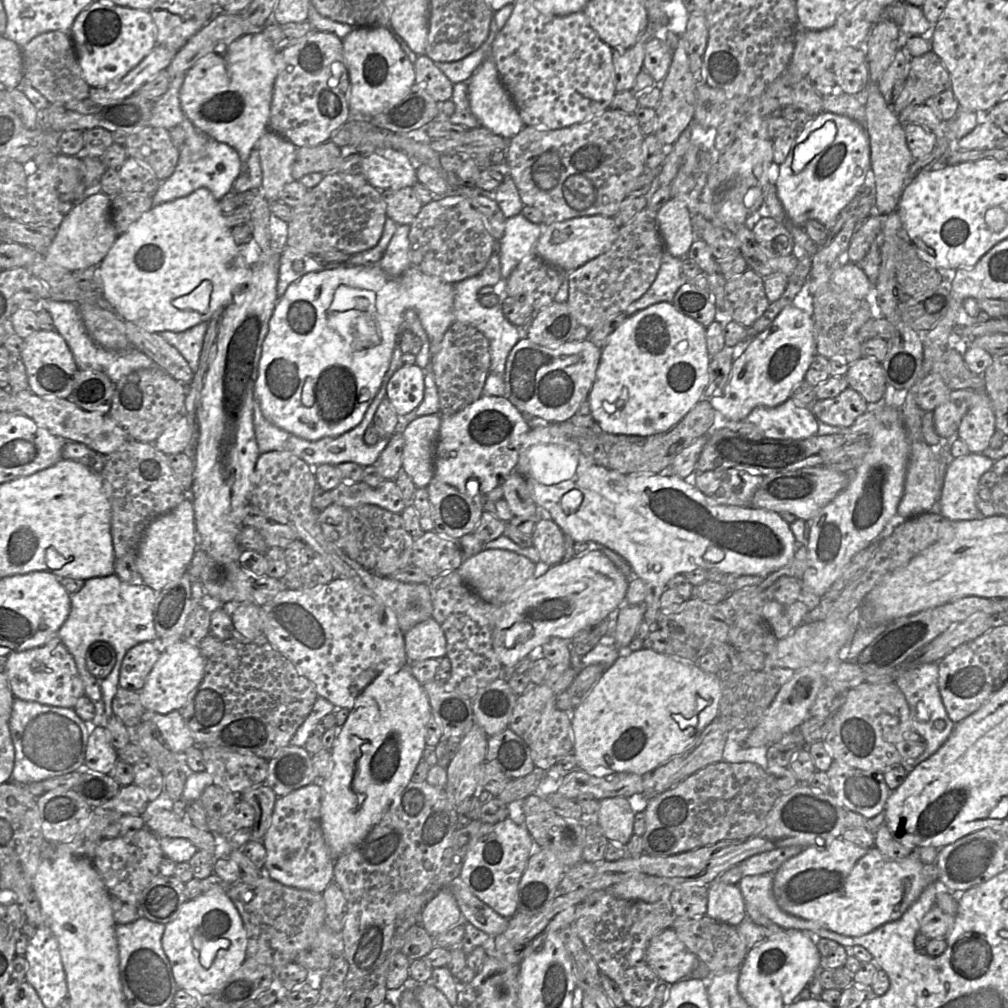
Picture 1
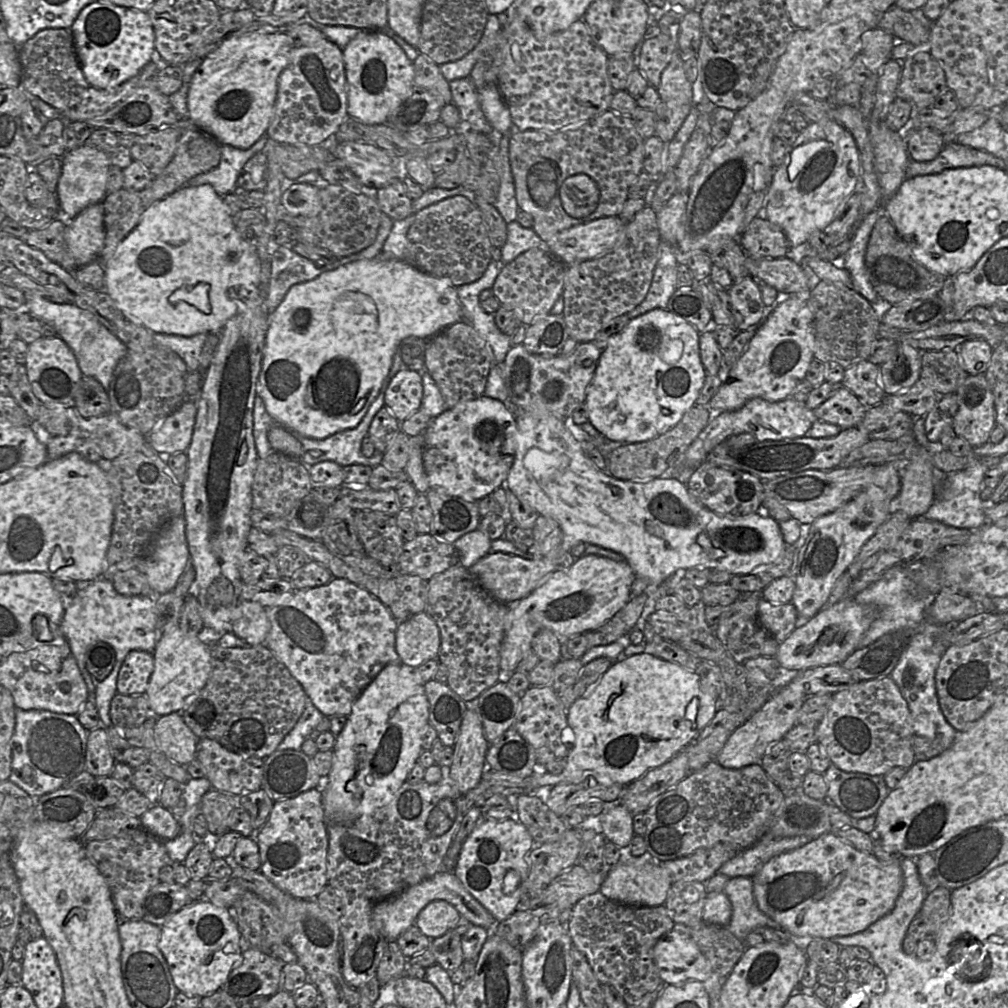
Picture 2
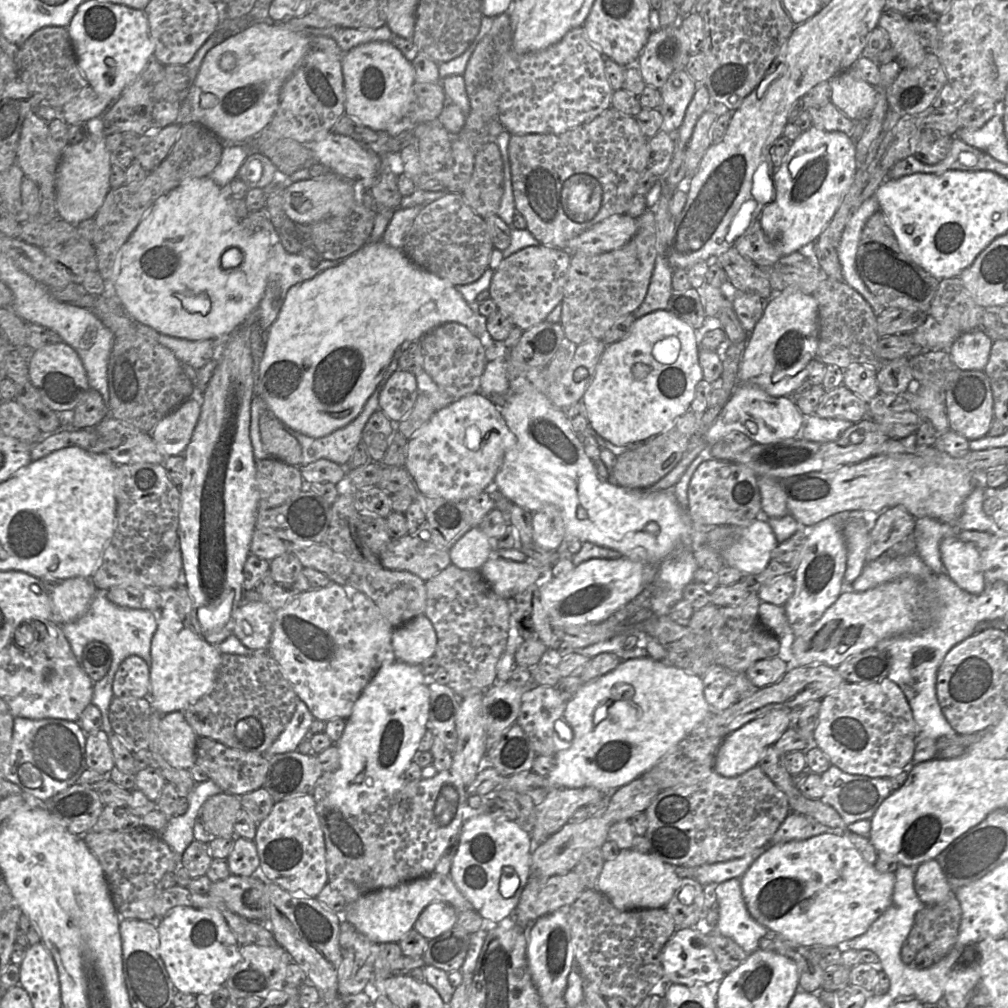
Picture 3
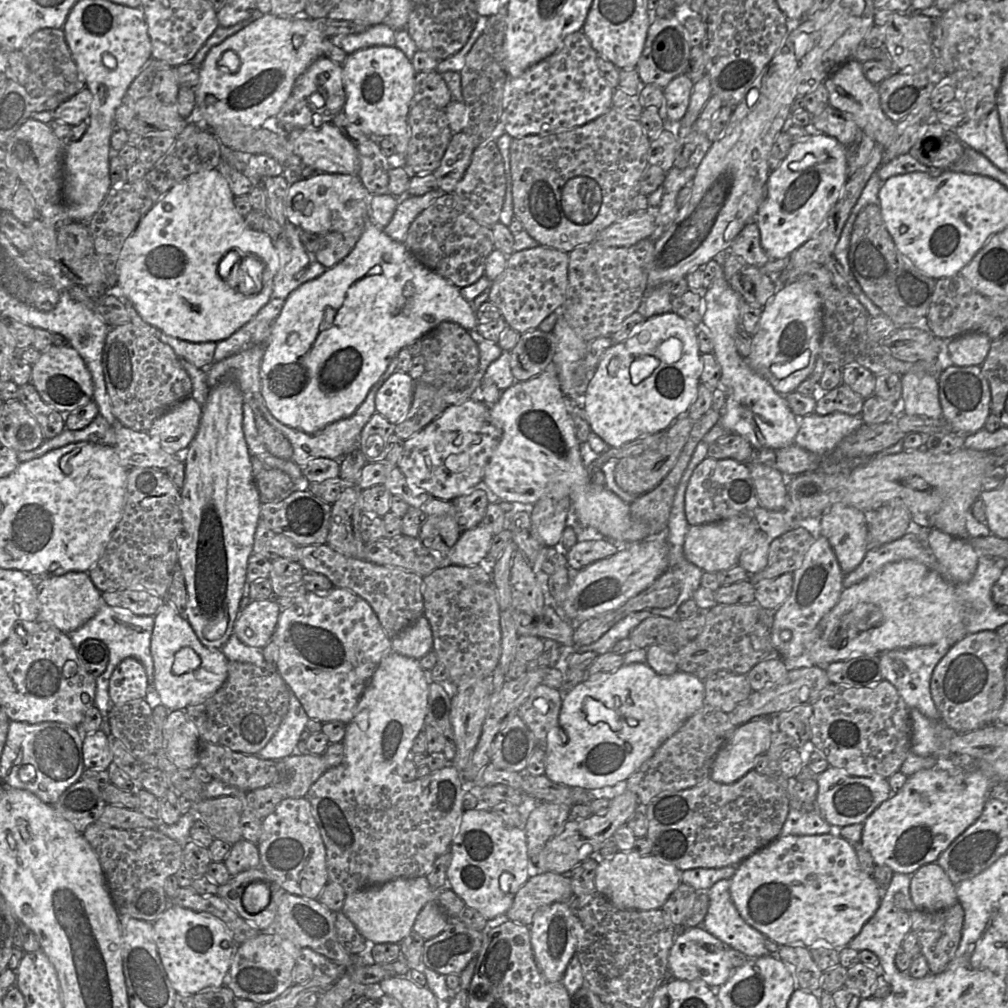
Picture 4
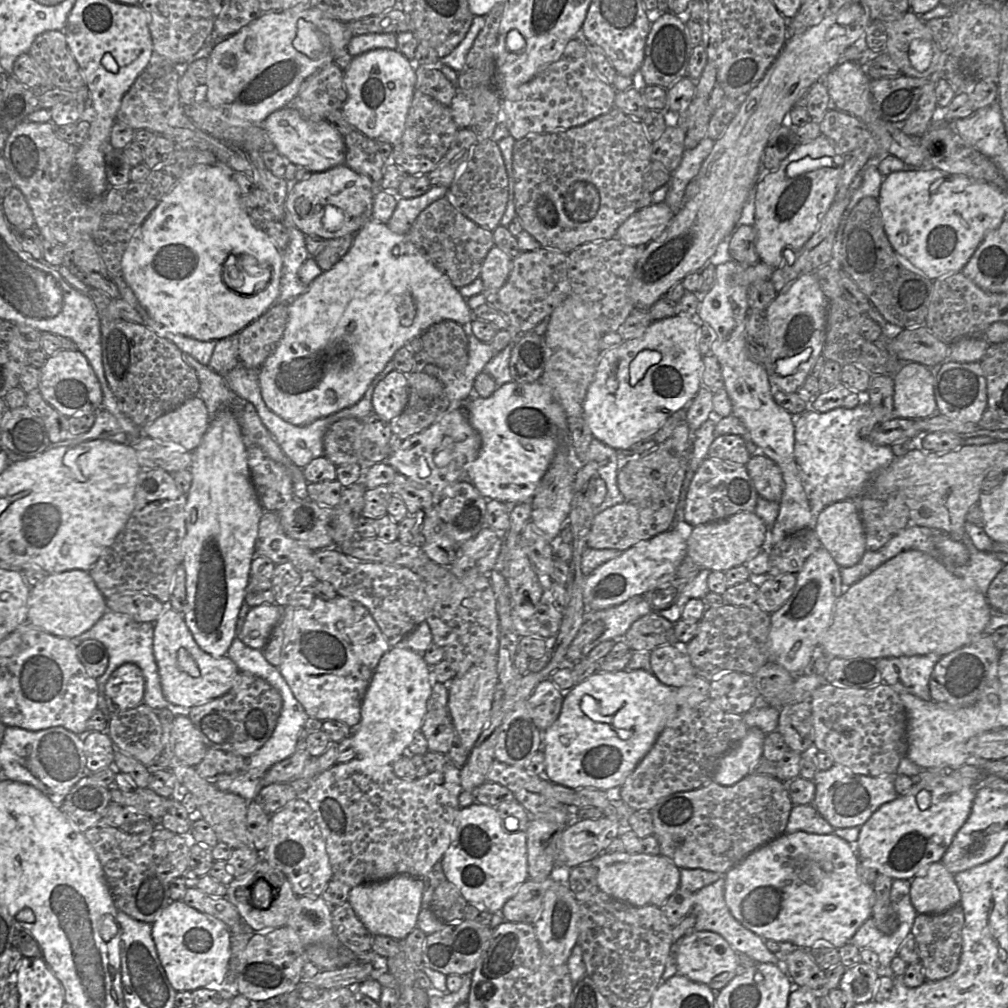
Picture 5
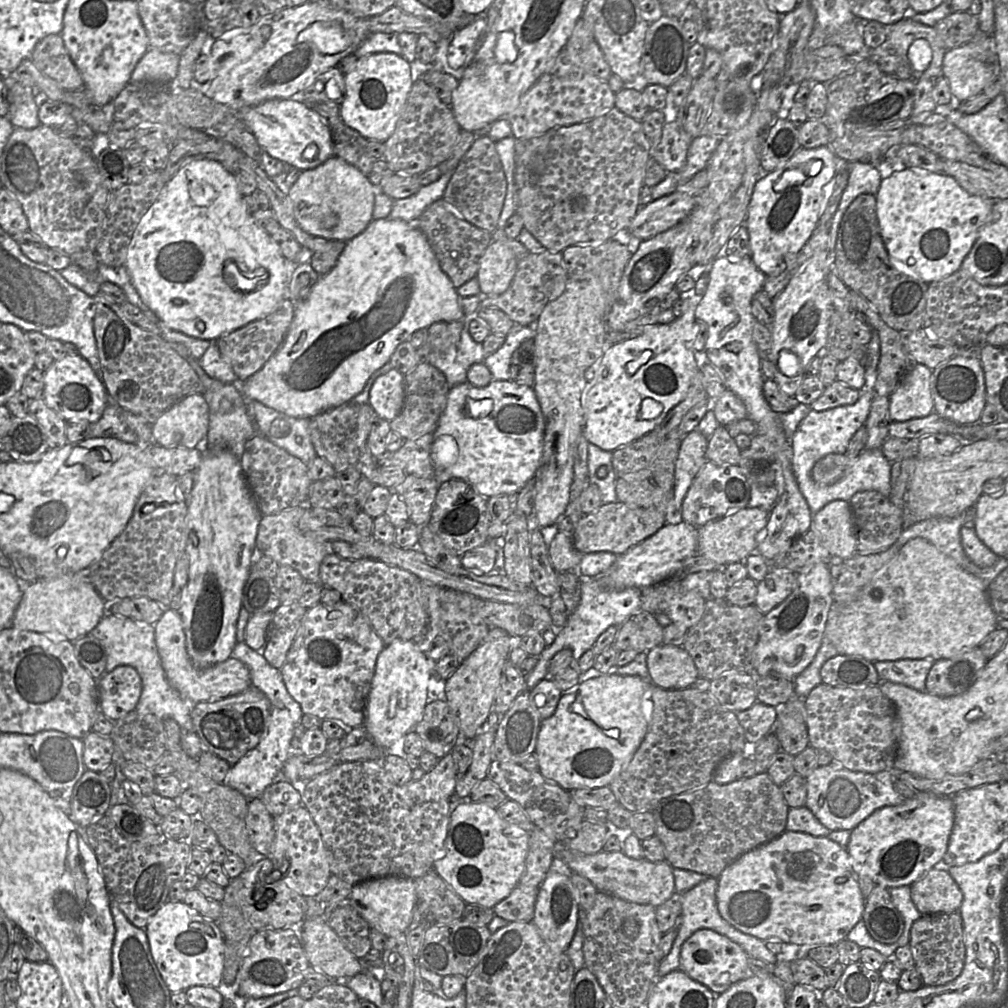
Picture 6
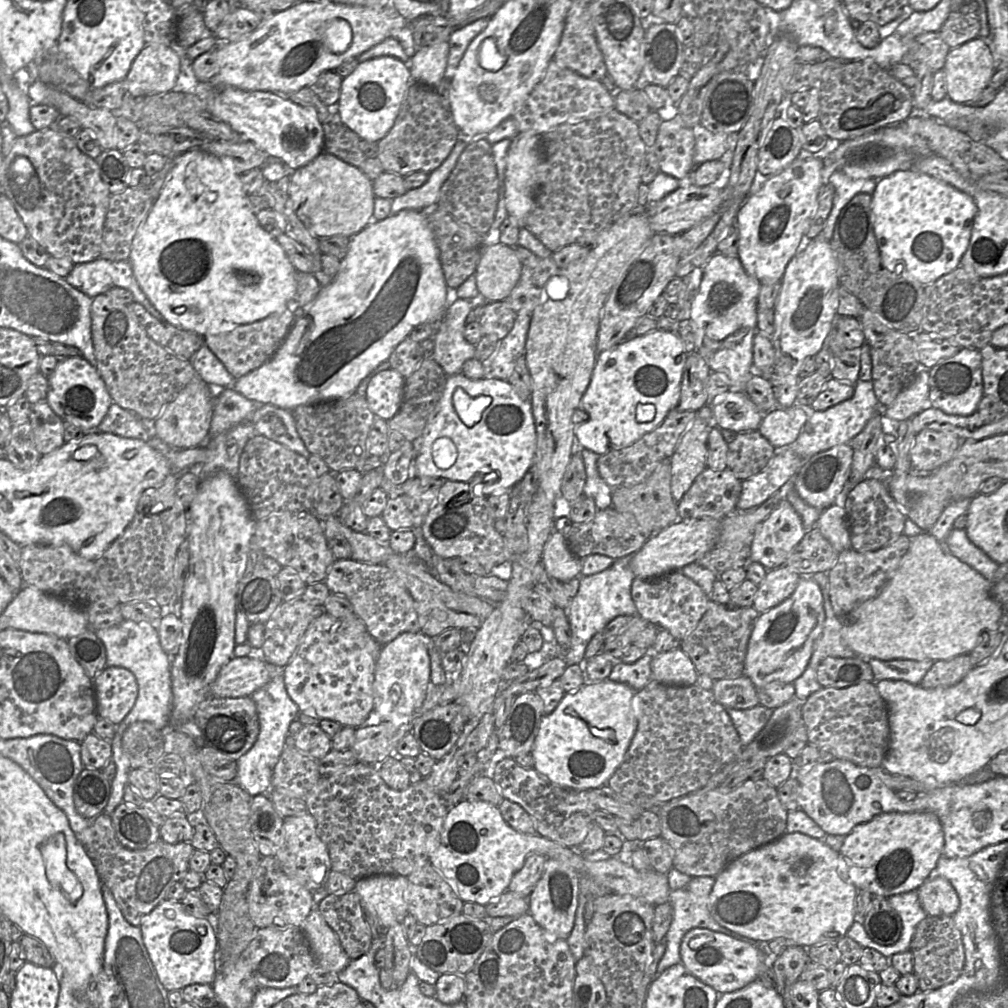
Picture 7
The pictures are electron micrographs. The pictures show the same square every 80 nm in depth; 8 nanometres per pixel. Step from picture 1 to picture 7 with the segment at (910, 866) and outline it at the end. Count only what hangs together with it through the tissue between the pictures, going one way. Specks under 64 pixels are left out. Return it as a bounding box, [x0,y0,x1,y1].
[708,832,857,947]

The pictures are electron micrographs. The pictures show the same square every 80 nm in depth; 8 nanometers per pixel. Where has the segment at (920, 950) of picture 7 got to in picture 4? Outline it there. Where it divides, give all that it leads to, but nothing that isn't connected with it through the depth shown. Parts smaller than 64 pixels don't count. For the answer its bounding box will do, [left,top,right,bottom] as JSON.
[911,902,964,972]

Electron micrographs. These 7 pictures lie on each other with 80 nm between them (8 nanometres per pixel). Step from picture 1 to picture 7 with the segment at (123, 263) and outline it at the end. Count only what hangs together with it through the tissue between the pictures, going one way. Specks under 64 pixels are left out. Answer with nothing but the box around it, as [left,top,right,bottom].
[128,149,297,337]

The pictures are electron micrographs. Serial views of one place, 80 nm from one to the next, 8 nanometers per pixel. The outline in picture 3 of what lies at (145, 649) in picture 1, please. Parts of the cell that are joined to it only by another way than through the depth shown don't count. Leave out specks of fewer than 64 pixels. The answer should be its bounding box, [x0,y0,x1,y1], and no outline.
[112,655,150,698]

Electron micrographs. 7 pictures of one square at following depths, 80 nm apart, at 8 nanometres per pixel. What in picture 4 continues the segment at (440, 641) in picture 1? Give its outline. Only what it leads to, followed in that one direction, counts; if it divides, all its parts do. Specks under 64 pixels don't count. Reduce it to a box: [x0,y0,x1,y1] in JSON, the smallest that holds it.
[391,615,433,660]

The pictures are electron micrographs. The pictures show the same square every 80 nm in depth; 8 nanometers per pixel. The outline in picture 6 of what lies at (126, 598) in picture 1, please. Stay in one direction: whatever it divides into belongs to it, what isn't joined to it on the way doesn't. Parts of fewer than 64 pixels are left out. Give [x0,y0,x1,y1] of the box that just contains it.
[88,613,194,732]

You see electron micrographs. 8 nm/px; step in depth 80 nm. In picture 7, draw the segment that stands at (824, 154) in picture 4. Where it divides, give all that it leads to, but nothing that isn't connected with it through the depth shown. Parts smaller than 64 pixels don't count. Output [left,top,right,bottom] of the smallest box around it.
[737,157,823,285]

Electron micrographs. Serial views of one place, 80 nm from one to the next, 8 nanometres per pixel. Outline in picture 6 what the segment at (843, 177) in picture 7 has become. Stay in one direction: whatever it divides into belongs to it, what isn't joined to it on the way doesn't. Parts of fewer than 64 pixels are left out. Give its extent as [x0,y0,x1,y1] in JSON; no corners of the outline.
[828,162,882,262]

